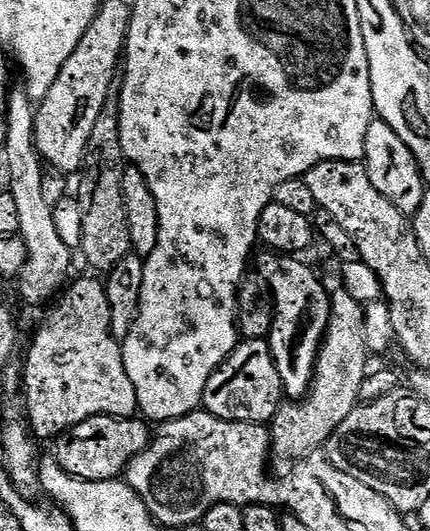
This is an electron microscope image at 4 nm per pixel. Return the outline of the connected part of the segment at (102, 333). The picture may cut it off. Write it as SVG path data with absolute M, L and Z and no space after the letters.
M76 277L76 282L71 282L58 295L57 301L47 310L52 309L48 312L43 327L36 332L35 339L31 342L31 351L23 366L23 390L27 394L25 418L36 439L54 440L75 425L98 414L130 418L138 411L137 392L133 392L133 380L129 380L129 372L125 372L123 347L120 339L115 338L111 331L106 285L100 279L98 282L91 277Z

